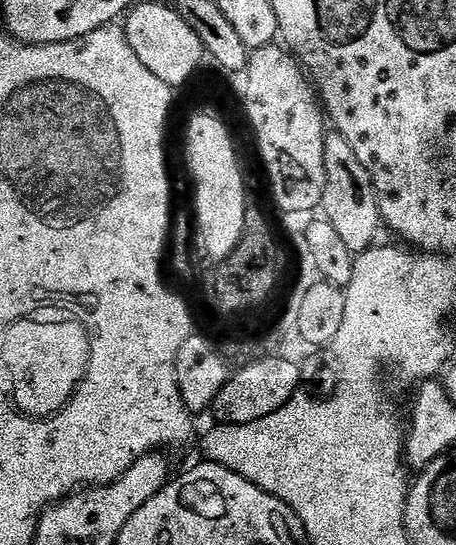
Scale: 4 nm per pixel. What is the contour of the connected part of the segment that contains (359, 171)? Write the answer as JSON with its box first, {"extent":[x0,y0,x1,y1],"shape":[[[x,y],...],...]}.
{"extent":[321,131,382,255],"shape":[[[330,131],[325,134],[323,149],[326,182],[321,212],[324,214],[325,221],[332,223],[332,227],[336,227],[340,239],[348,247],[350,253],[355,255],[363,253],[375,244],[374,236],[377,235],[382,225],[374,184],[368,171],[364,171],[364,163],[356,159],[356,151],[352,151],[348,139],[341,137],[338,132]]]}

